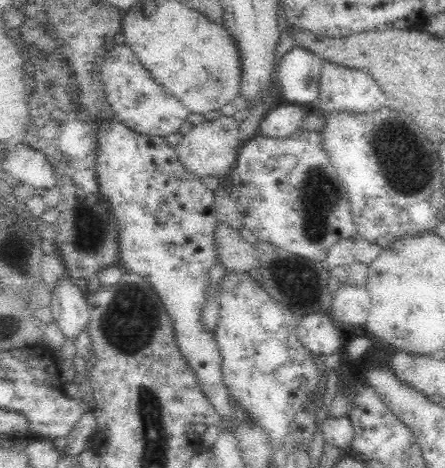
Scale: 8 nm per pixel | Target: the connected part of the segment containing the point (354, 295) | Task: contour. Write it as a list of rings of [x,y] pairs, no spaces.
[[[343,284],[333,293],[331,316],[344,326],[350,324],[364,326],[370,310],[370,293],[366,286],[348,286]]]

